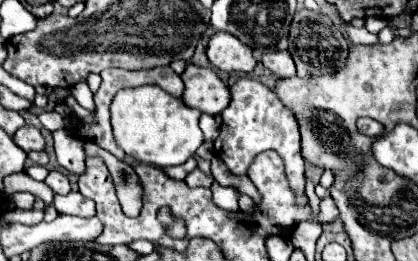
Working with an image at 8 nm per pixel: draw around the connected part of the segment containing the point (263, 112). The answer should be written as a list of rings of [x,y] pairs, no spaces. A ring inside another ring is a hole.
[[[250,76],[236,80],[234,86],[230,86],[230,96],[232,100],[228,108],[222,112],[220,134],[214,140],[214,154],[228,166],[232,174],[246,176],[248,166],[260,152],[264,150],[278,152],[278,156],[284,160],[286,176],[294,192],[296,204],[300,206],[308,204],[308,196],[304,192],[306,178],[304,178],[304,160],[300,156],[300,132],[296,128],[296,118],[292,116],[292,112],[288,112],[288,108],[280,104],[276,94],[268,86]]]

